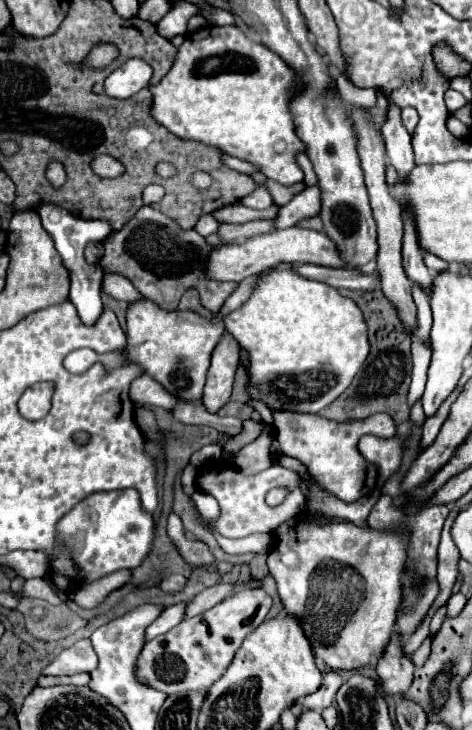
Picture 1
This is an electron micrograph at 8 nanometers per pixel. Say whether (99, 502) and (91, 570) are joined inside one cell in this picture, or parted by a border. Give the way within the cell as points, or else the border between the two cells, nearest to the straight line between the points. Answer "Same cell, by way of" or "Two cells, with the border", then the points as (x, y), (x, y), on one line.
Same cell, by way of (103, 532), (82, 562)

